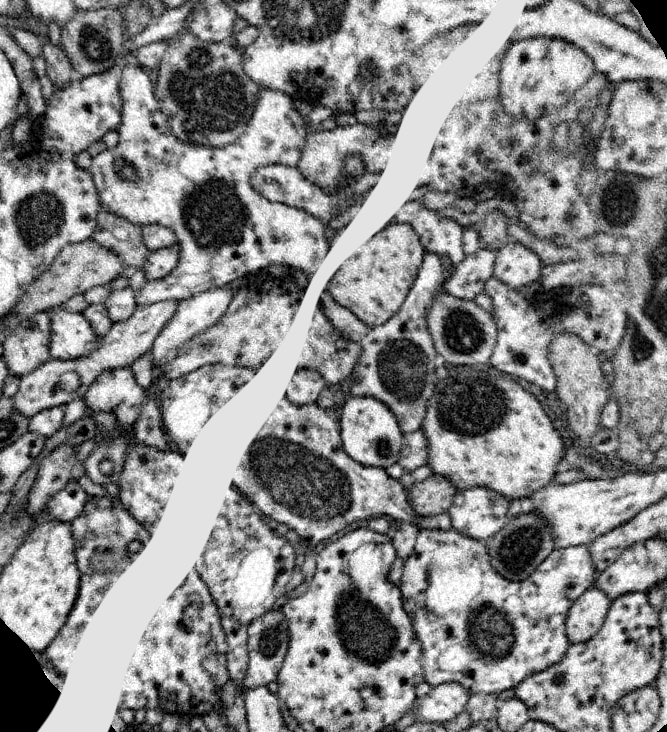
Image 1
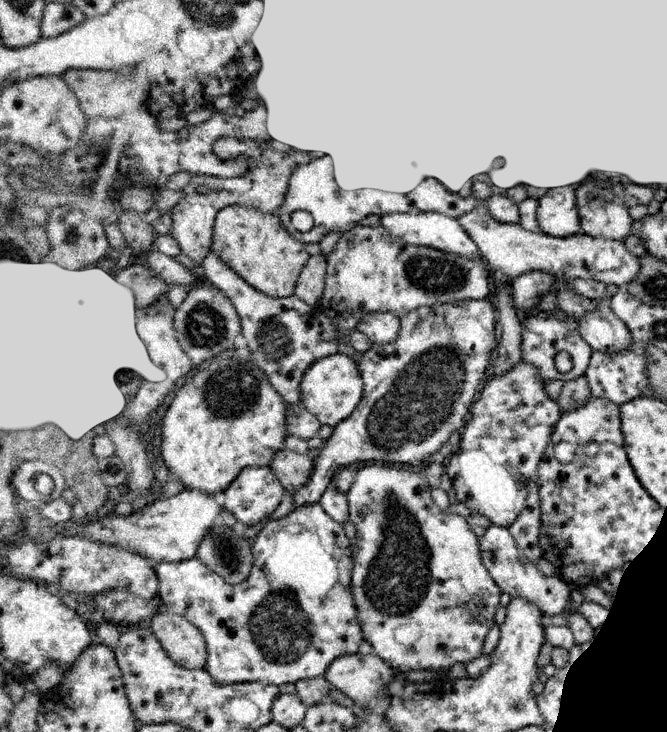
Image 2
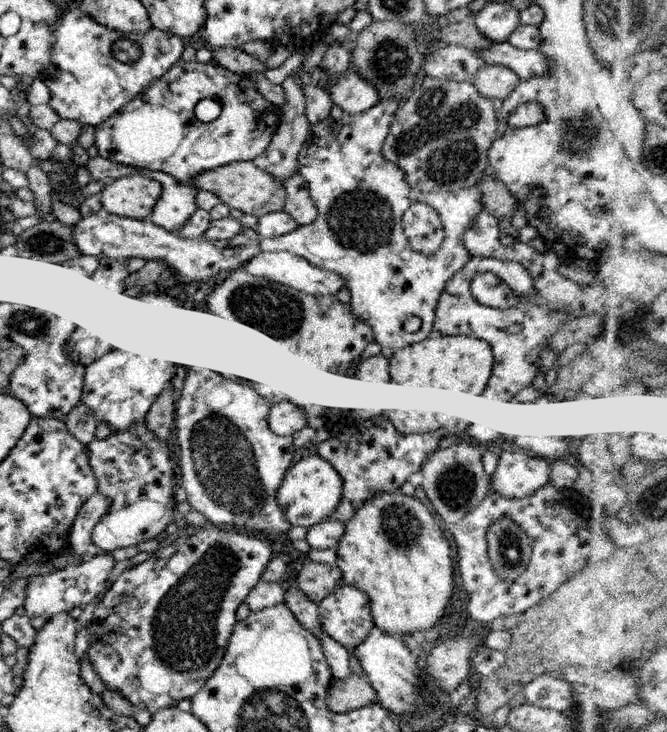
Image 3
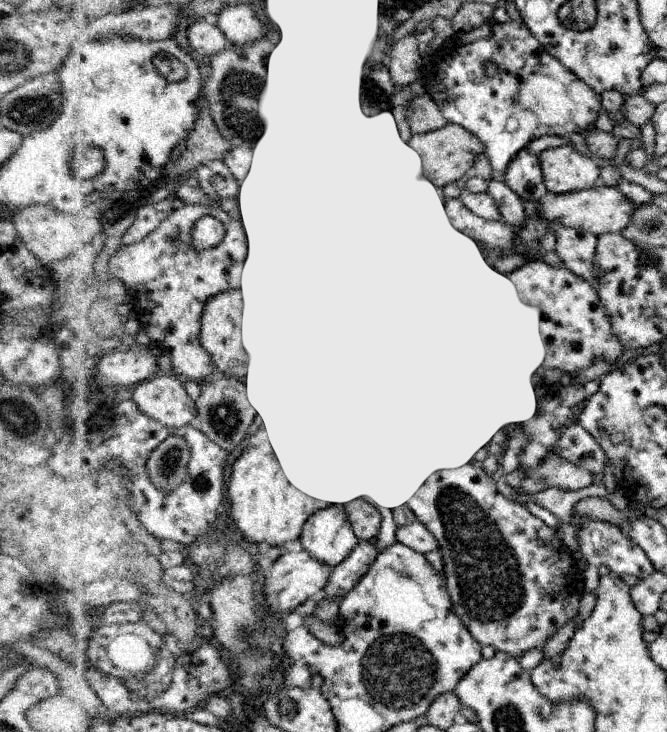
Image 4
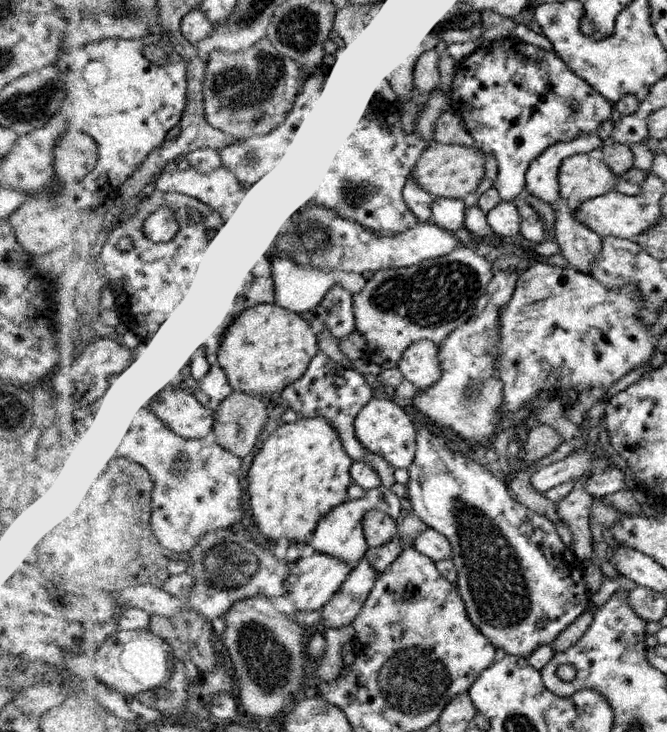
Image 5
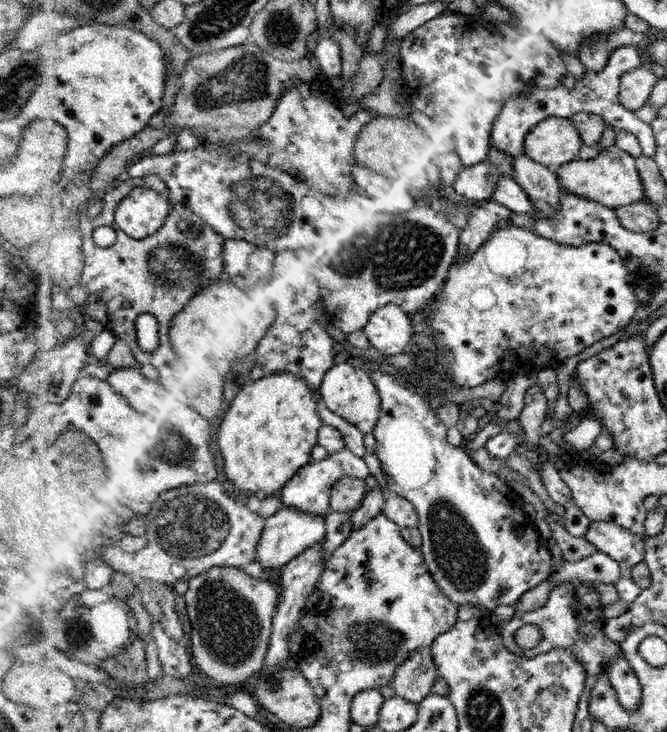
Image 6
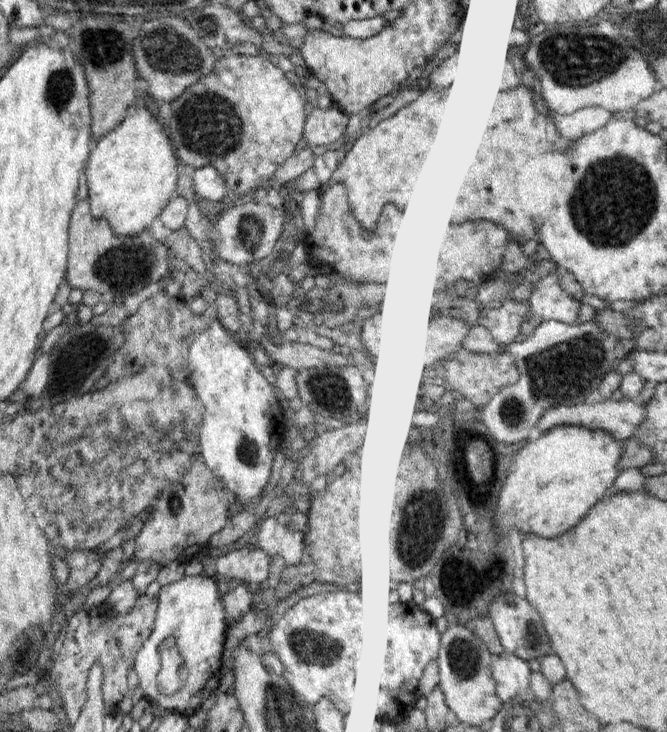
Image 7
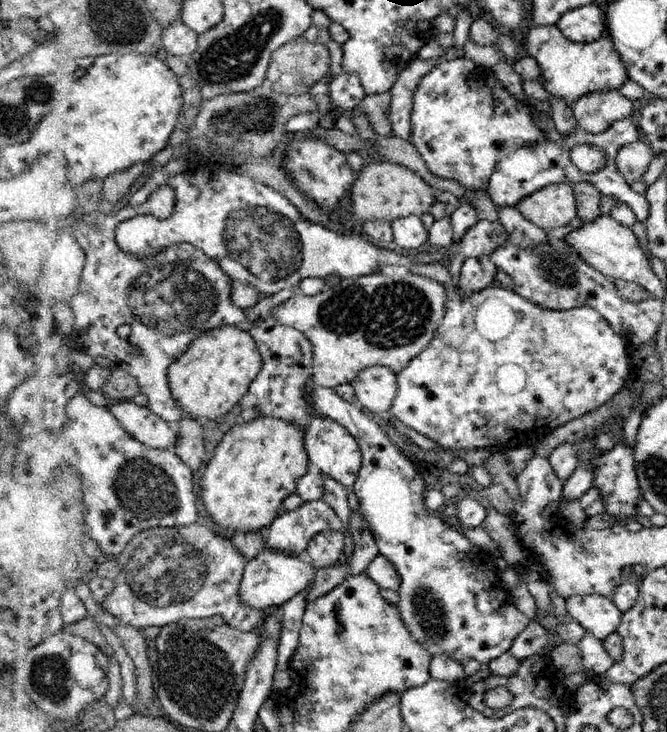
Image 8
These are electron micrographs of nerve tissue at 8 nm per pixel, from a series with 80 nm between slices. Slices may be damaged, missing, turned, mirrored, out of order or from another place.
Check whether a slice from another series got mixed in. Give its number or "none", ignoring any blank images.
7

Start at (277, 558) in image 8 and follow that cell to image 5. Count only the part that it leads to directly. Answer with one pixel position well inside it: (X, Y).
(316, 581)

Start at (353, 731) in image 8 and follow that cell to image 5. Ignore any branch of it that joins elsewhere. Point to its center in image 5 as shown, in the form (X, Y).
(455, 719)

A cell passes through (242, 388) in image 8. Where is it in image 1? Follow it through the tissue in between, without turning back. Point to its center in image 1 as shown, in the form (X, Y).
(375, 271)

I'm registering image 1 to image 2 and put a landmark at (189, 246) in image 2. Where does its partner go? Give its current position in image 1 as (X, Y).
(449, 251)

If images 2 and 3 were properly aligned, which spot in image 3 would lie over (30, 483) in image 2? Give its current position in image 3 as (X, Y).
(559, 696)

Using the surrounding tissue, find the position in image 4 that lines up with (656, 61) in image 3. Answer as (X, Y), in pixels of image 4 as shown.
(45, 12)

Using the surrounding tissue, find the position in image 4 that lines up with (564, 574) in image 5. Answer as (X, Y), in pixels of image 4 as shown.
(553, 565)

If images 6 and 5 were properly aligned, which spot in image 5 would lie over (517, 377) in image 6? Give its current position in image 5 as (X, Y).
(556, 413)

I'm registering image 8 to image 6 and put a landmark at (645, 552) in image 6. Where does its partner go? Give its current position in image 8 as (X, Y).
(617, 624)

